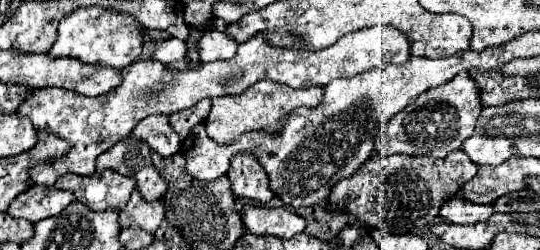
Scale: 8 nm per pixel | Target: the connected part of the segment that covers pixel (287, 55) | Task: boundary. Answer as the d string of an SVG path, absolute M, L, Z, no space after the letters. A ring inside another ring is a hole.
M366 27L362 31L354 31L342 37L336 45L330 45L322 51L306 51L302 47L280 49L270 45L268 41L262 41L262 37L254 37L254 41L246 41L246 45L240 45L238 53L232 59L204 63L202 67L188 71L168 71L166 65L158 61L134 61L120 71L122 83L98 97L86 97L58 87L34 89L30 91L30 97L22 101L16 113L20 117L30 117L36 131L48 131L68 141L70 151L64 157L30 167L28 187L54 187L56 179L64 173L92 175L96 167L96 157L120 139L128 137L136 123L148 115L172 115L176 111L196 105L204 97L240 95L250 85L264 79L298 89L314 85L324 87L332 79L354 77L374 67L380 69L386 63L402 65L408 59L410 41L406 41L404 33L398 33L398 29L394 27Z

